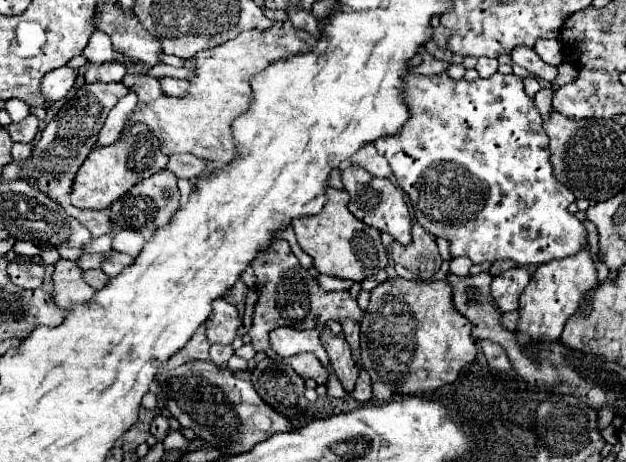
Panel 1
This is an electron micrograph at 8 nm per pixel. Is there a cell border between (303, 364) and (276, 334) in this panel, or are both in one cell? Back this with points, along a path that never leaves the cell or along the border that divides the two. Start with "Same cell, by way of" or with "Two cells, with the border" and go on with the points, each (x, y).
Two cells, with the border (288, 360), (293, 355), (297, 355), (297, 353), (314, 353), (317, 356), (317, 359), (319, 359), (319, 361), (321, 362), (321, 365), (327, 370)

